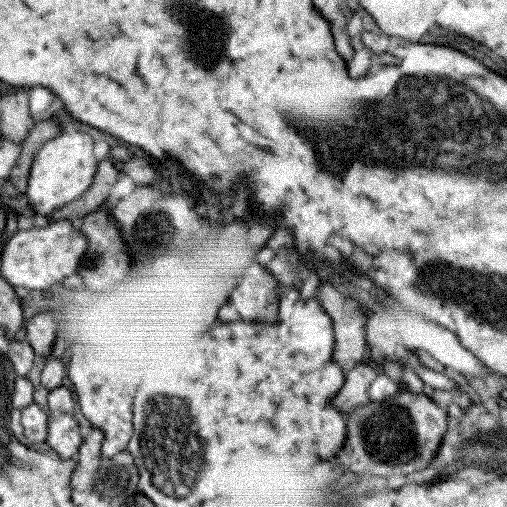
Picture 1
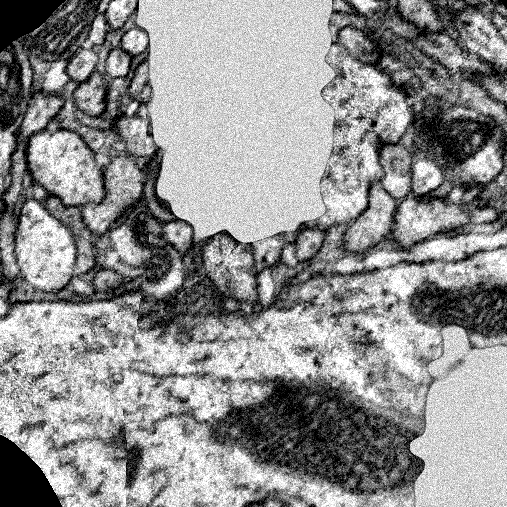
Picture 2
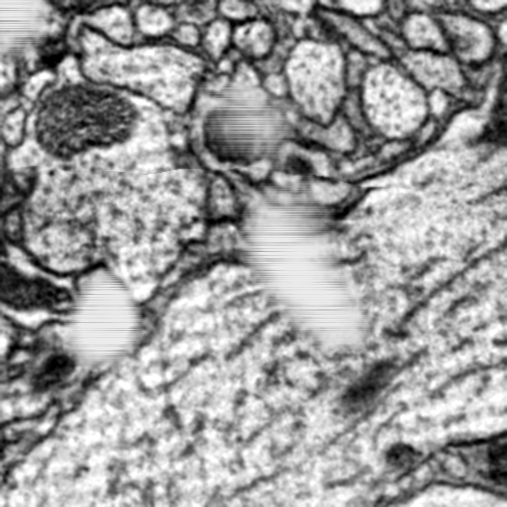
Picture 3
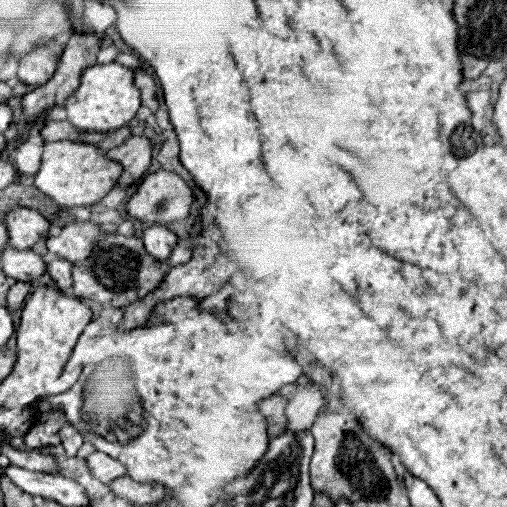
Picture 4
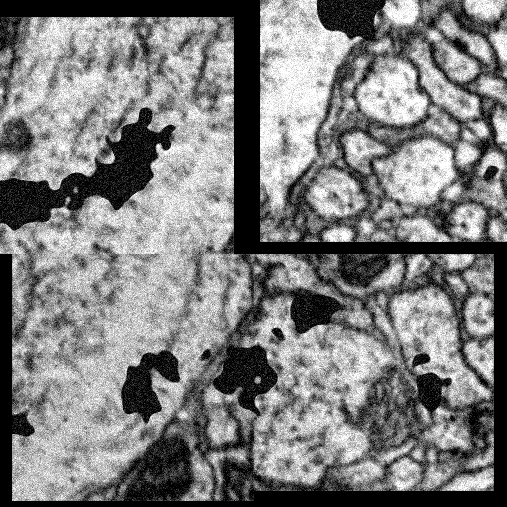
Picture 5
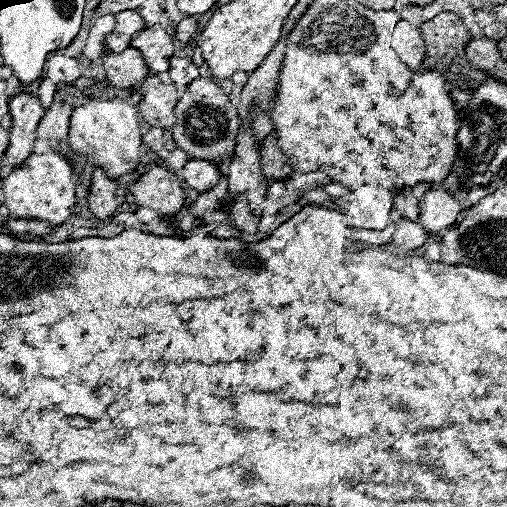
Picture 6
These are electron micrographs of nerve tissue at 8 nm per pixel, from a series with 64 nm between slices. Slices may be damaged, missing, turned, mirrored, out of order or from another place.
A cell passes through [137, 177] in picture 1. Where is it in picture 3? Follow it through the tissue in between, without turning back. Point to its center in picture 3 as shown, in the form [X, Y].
[389, 150]

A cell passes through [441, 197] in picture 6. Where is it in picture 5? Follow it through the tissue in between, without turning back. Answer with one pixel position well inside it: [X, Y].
[221, 430]

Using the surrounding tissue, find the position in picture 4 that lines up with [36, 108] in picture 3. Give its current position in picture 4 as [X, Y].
[95, 439]

